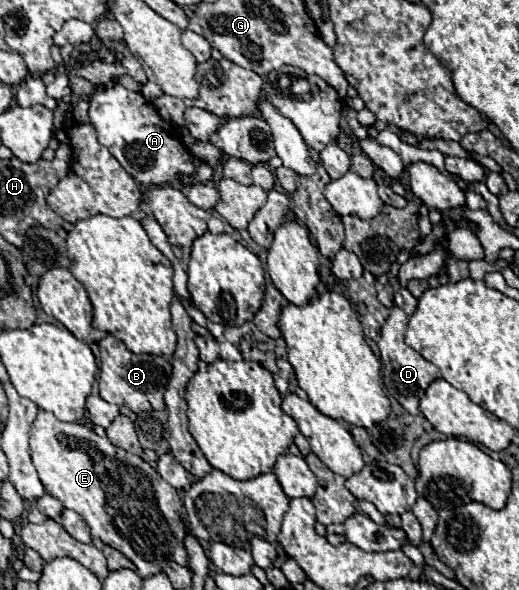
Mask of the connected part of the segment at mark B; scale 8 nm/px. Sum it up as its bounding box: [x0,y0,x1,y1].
[99,335,171,413]

